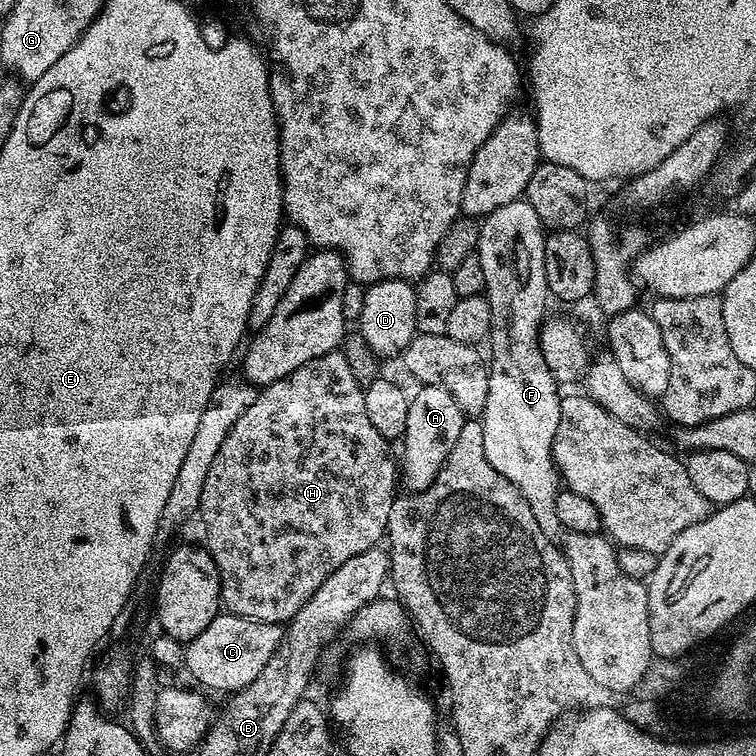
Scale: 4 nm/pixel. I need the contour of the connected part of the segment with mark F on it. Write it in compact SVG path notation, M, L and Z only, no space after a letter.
M523 198L510 202L498 210L494 210L489 216L483 217L480 225L480 246L478 255L482 262L482 274L486 274L484 292L490 302L490 326L492 327L492 335L490 337L490 345L492 344L492 360L490 356L488 393L486 394L486 406L482 413L482 423L484 425L484 429L482 430L482 446L486 446L486 460L490 462L490 466L494 466L494 470L498 470L498 474L502 474L502 478L509 480L511 484L524 495L526 502L530 506L530 510L534 510L534 518L538 518L538 526L542 526L542 530L548 536L556 538L559 537L562 532L558 522L557 511L555 510L555 499L558 498L562 489L562 481L559 472L556 471L556 464L552 461L552 443L554 442L554 434L558 430L562 392L556 389L559 388L558 382L554 378L550 366L546 366L546 358L542 358L542 350L540 349L540 326L546 319L546 313L544 313L544 311L548 308L548 300L550 301L548 283L546 282L546 262L544 261L545 239L546 229L544 225L540 223L538 214L534 214L534 206L530 206L527 200Z

